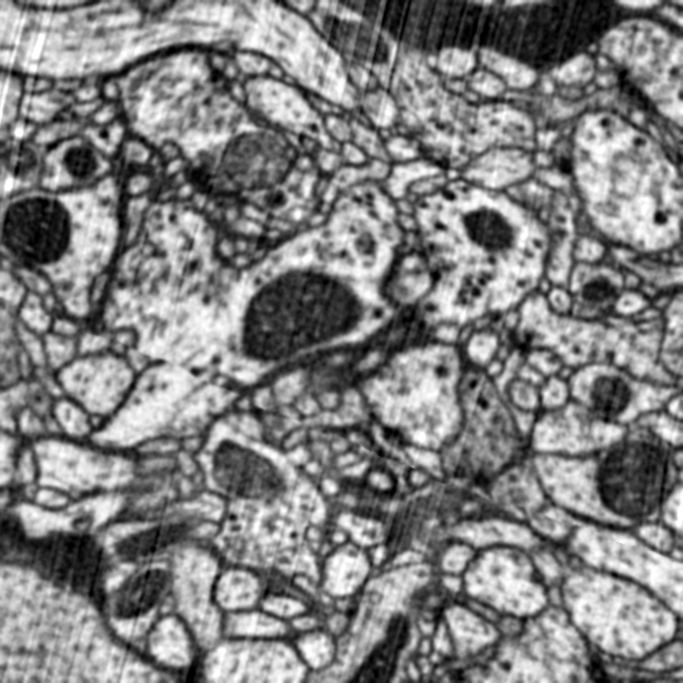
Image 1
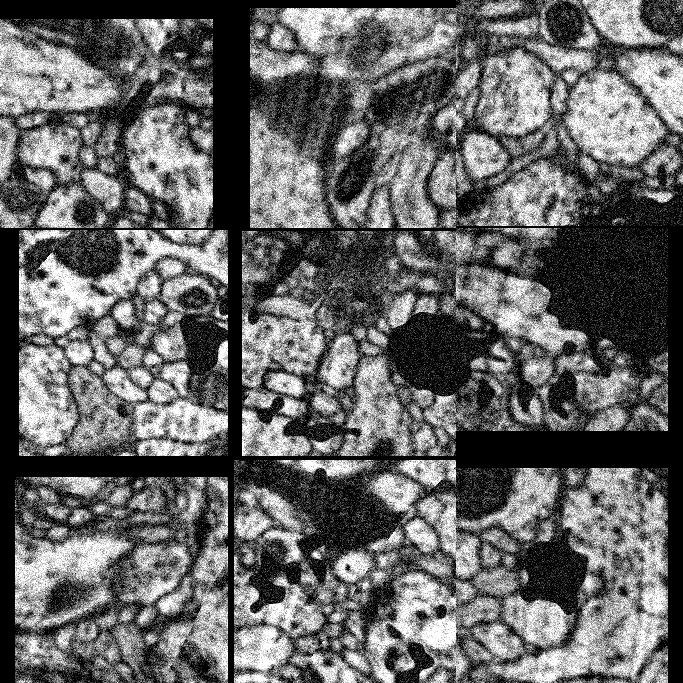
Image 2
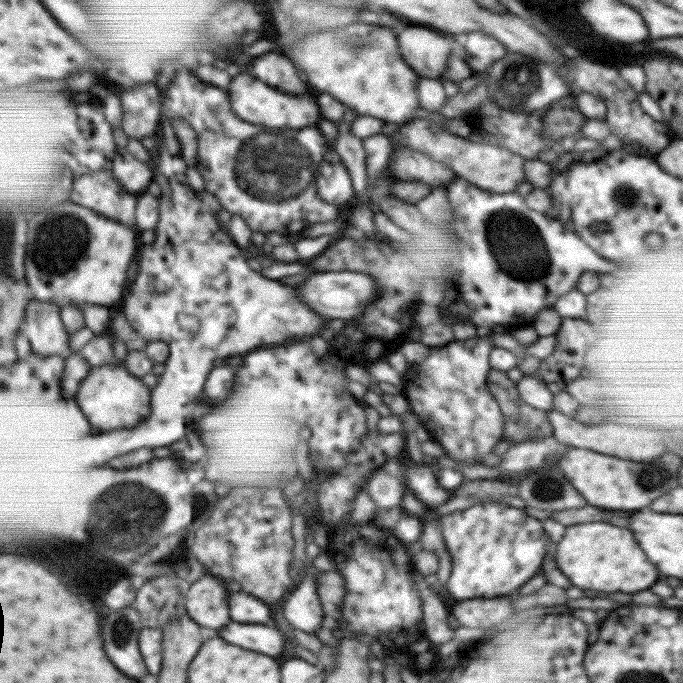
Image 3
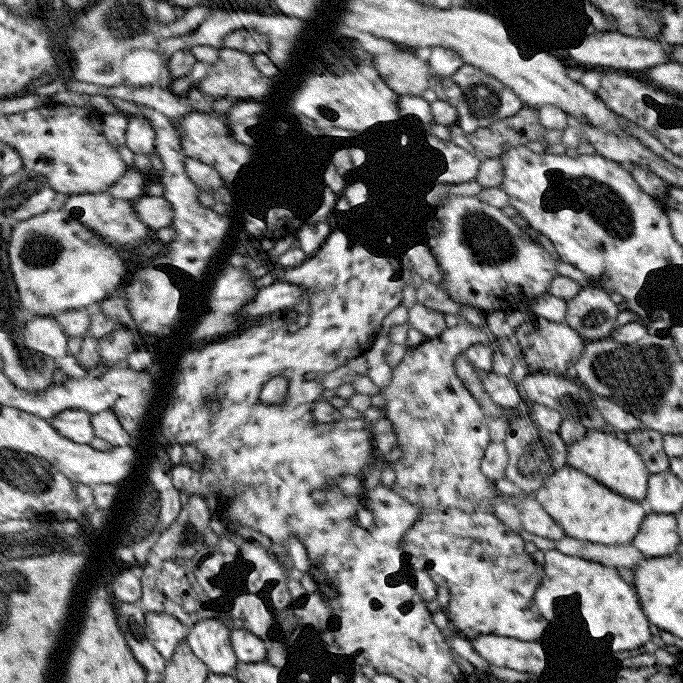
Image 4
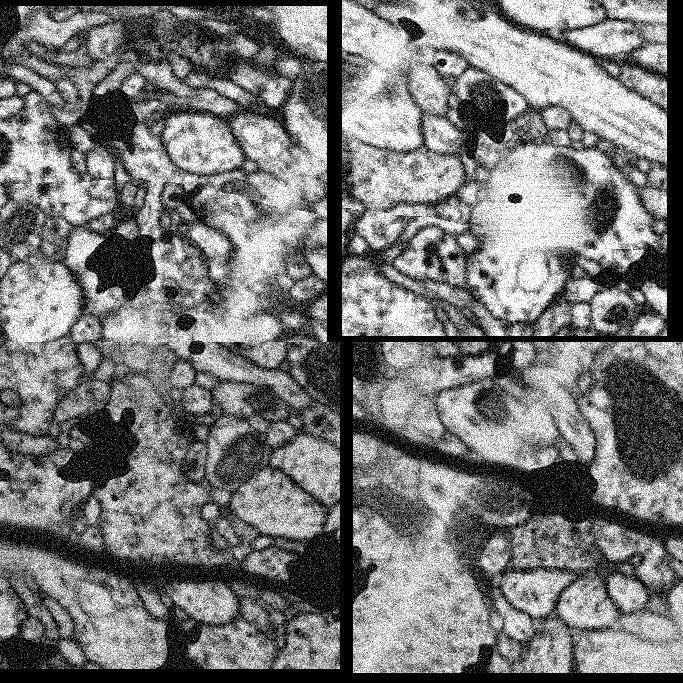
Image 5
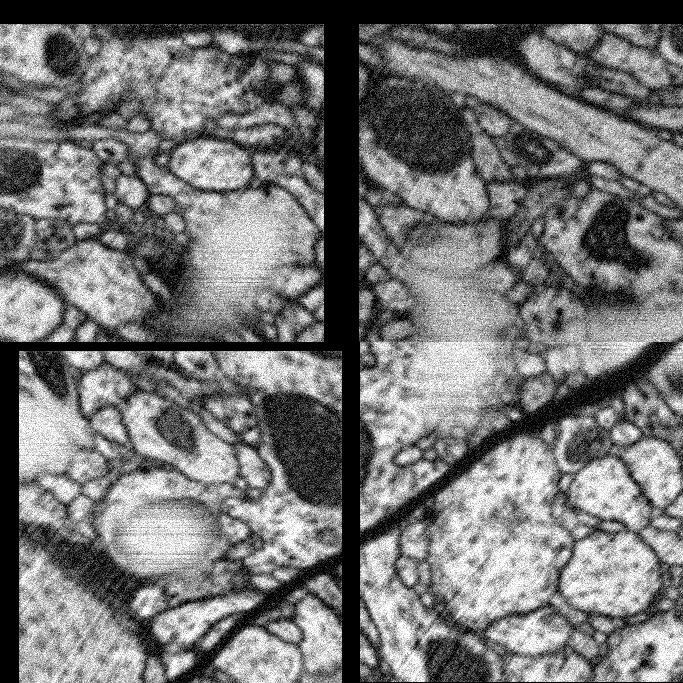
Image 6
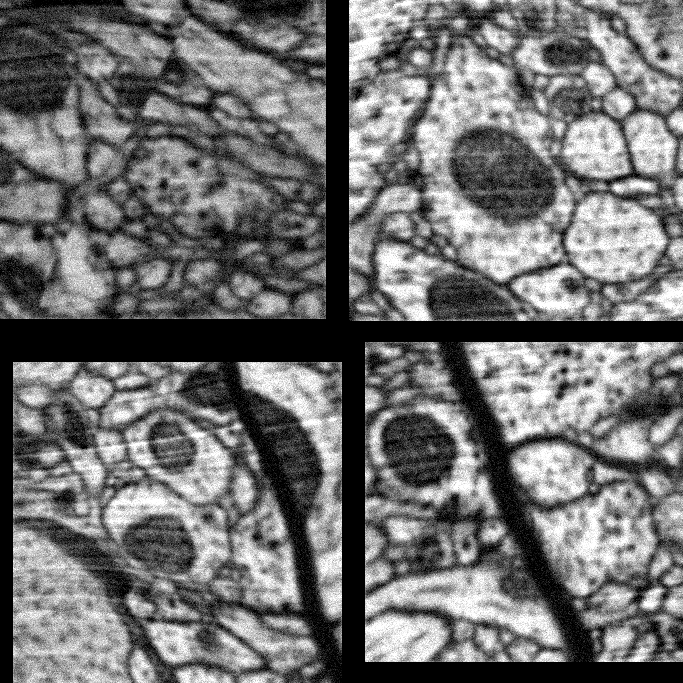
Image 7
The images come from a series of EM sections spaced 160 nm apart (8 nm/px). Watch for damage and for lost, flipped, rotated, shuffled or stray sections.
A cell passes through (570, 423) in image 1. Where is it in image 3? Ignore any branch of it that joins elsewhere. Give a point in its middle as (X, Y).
(635, 444)

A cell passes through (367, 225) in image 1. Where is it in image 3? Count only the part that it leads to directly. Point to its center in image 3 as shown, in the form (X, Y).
(218, 306)

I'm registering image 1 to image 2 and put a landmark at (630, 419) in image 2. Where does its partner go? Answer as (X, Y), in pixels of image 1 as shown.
(428, 195)

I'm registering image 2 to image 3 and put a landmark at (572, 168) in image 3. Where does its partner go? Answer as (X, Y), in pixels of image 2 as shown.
(354, 610)

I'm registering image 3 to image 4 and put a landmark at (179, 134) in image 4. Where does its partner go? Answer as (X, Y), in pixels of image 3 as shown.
(170, 101)

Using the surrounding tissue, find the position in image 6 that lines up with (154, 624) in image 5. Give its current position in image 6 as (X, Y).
(461, 658)

